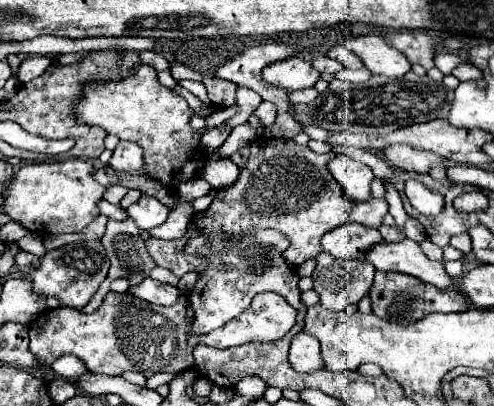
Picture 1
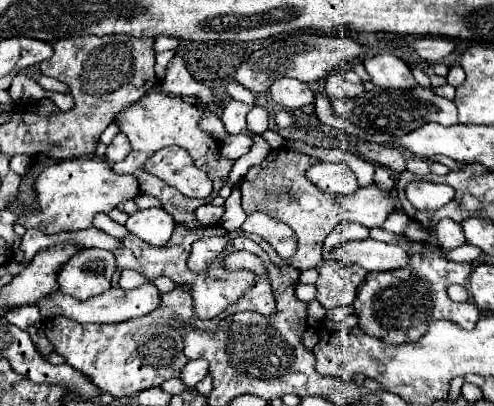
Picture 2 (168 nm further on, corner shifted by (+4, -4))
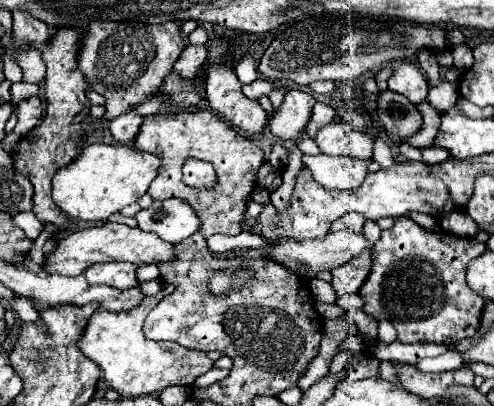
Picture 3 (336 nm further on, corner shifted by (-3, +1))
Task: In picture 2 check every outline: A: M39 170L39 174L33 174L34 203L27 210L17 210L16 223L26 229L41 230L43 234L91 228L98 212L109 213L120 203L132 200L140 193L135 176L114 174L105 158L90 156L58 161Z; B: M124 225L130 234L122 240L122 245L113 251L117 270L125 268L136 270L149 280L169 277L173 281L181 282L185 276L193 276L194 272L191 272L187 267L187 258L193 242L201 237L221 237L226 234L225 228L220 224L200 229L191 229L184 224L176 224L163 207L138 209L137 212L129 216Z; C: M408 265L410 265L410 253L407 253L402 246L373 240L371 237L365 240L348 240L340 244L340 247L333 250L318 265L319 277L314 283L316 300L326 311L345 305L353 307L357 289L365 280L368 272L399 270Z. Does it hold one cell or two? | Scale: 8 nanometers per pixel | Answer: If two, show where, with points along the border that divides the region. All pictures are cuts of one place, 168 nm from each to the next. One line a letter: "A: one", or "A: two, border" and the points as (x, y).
A: one
B: two, border (176, 224), (170, 238), (163, 245), (152, 245), (133, 233), (130, 234)
C: two, border (328, 257), (337, 259), (344, 264), (360, 265), (368, 271)

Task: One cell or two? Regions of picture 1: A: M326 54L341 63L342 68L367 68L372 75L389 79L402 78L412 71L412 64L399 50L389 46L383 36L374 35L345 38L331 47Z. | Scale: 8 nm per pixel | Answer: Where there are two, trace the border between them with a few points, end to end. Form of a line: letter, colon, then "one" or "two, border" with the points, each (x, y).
A: two, border (342, 43), (354, 53), (364, 66)

